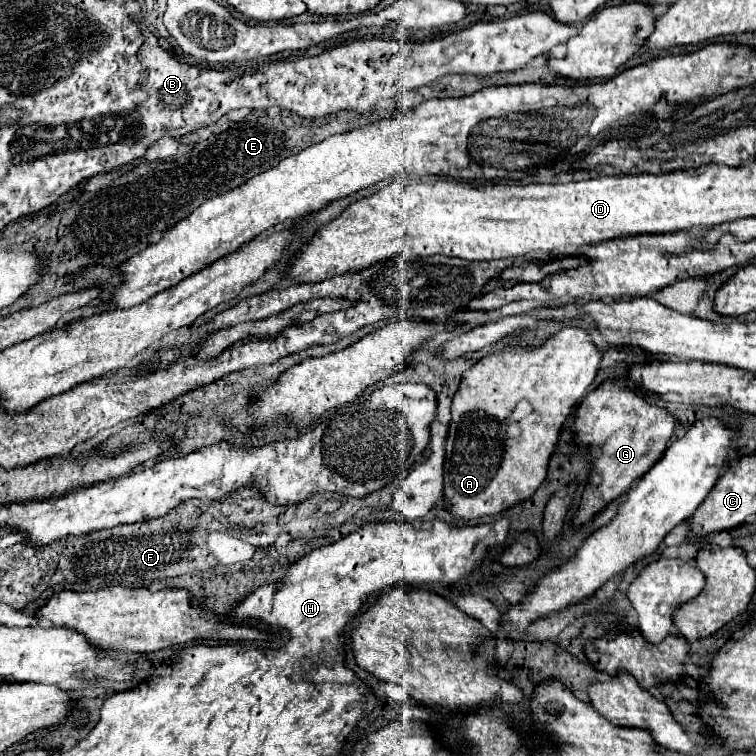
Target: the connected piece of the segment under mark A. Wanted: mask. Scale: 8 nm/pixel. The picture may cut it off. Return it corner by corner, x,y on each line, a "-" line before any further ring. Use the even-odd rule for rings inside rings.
567,325
559,333
549,335
543,345
535,349
507,345
503,351
479,359
469,371
463,373
461,387
453,397
453,419
449,425
445,455
443,493
453,515
463,521
479,519
483,515
497,515
507,507
529,499
539,489
539,485
545,481
549,459
559,443
561,427
583,401
587,387
597,375
601,357
603,355
591,341
585,327
-
521,399
529,399
533,403
533,411
529,417
517,421
515,429
511,429
511,411

